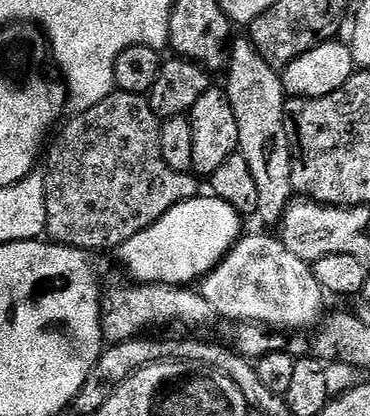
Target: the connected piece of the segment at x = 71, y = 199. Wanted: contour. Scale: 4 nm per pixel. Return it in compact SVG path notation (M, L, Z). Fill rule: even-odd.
M116 90L72 117L76 118L63 123L60 139L53 144L52 151L51 146L47 151L48 167L42 170L48 217L46 230L53 239L89 252L108 250L111 246L119 248L147 226L153 226L174 204L197 197L197 175L174 172L174 168L162 160L161 119L156 117L145 95Z

